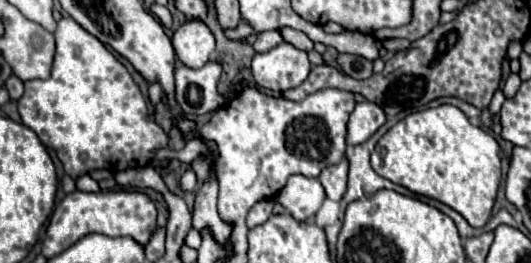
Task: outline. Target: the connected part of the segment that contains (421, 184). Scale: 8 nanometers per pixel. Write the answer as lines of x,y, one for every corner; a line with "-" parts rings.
444,104
414,112
394,124
372,152
372,168
382,178
408,188
460,212
470,226
482,228
492,212
500,186
498,142
478,126
472,126
462,110

